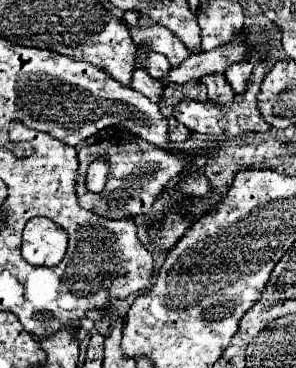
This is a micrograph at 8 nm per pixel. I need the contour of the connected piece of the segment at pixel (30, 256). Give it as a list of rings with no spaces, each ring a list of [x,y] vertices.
[[[32,217],[24,227],[22,257],[36,267],[56,267],[68,245],[68,235],[54,221]]]

